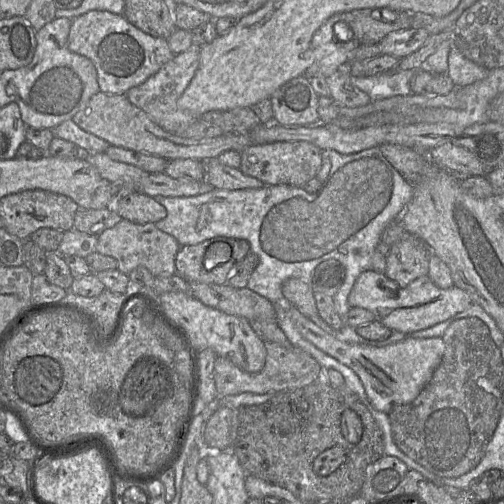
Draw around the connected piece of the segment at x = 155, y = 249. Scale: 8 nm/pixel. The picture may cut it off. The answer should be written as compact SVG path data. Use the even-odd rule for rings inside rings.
M121 219L115 226L100 233L97 239L96 251L116 259L117 269L126 275L139 266L147 268L154 277L169 277L176 273L175 256L181 245L154 223L138 224Z

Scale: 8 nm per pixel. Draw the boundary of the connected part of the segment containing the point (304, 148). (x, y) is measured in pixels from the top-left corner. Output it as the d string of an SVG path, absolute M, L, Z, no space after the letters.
M306 141L273 142L252 144L241 153L239 170L246 176L256 178L265 186L290 185L302 187L317 177L322 164L322 150Z

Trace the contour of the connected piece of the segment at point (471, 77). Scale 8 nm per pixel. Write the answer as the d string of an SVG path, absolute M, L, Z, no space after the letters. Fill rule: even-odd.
M452 48L448 56L447 76L456 88L463 88L474 84L490 74L490 70L479 66L467 59L456 48Z

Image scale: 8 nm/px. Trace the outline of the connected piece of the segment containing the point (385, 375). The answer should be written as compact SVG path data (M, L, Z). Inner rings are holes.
M288 306L288 312L292 323L306 340L351 368L358 375L372 405L386 414L397 406L409 404L415 400L431 380L445 351L445 344L441 337L409 337L383 347L343 342L318 327L294 306Z

